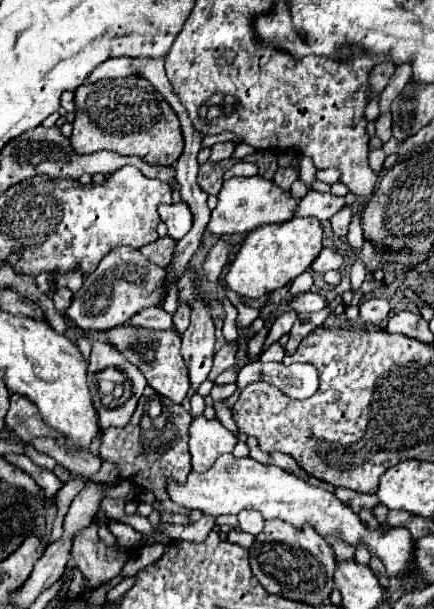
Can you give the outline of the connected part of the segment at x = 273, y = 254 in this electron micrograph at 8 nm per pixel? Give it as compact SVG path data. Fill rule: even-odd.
M292 218L284 224L260 226L252 230L242 242L242 248L226 276L226 284L230 290L234 290L244 298L260 298L276 288L290 284L314 262L320 250L322 250L322 226L314 218Z

